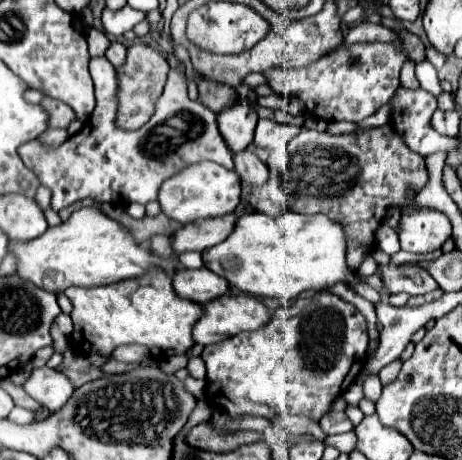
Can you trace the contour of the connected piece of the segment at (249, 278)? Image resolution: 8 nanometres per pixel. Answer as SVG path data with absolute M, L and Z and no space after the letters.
M291 208L281 216L269 216L263 212L243 214L231 232L231 238L203 252L203 262L215 274L227 278L231 286L259 298L269 296L291 302L301 292L327 290L337 282L343 282L361 298L369 302L379 300L377 290L347 266L345 226L325 214L299 214Z

